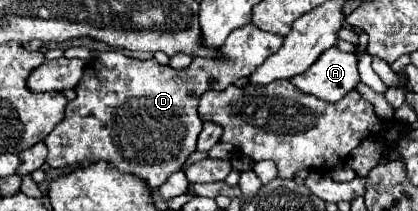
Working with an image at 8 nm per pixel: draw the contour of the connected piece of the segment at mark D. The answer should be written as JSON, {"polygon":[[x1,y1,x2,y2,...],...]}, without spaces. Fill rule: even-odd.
{"polygon":[[248,23,236,31,232,31,226,43,220,49,220,57,216,59,200,59,196,57,192,65,184,71,176,71,168,65,160,65,156,59,132,59,122,55,120,51,100,53,96,59,86,63,86,71,82,81,78,83,76,99,66,105,66,117,56,129,44,139,48,147,46,163,50,167,68,167,68,165,88,165,96,161,106,161,118,167,122,173,132,173,148,181,152,189,158,189,166,179,180,171,186,159,196,151,196,139,202,131,202,119,198,115,200,97,212,89,222,91,228,85,236,83,240,77,250,77,256,67,266,61,272,53,282,47,284,37,260,31,256,25]]}

